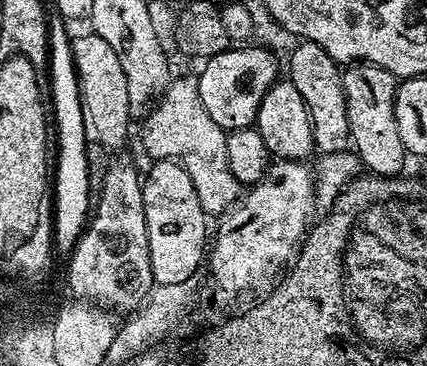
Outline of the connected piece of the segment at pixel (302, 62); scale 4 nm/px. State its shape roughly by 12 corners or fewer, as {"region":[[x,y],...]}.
{"region":[[301,41],[287,81],[310,112],[320,154],[348,150],[344,75],[326,48]]}

